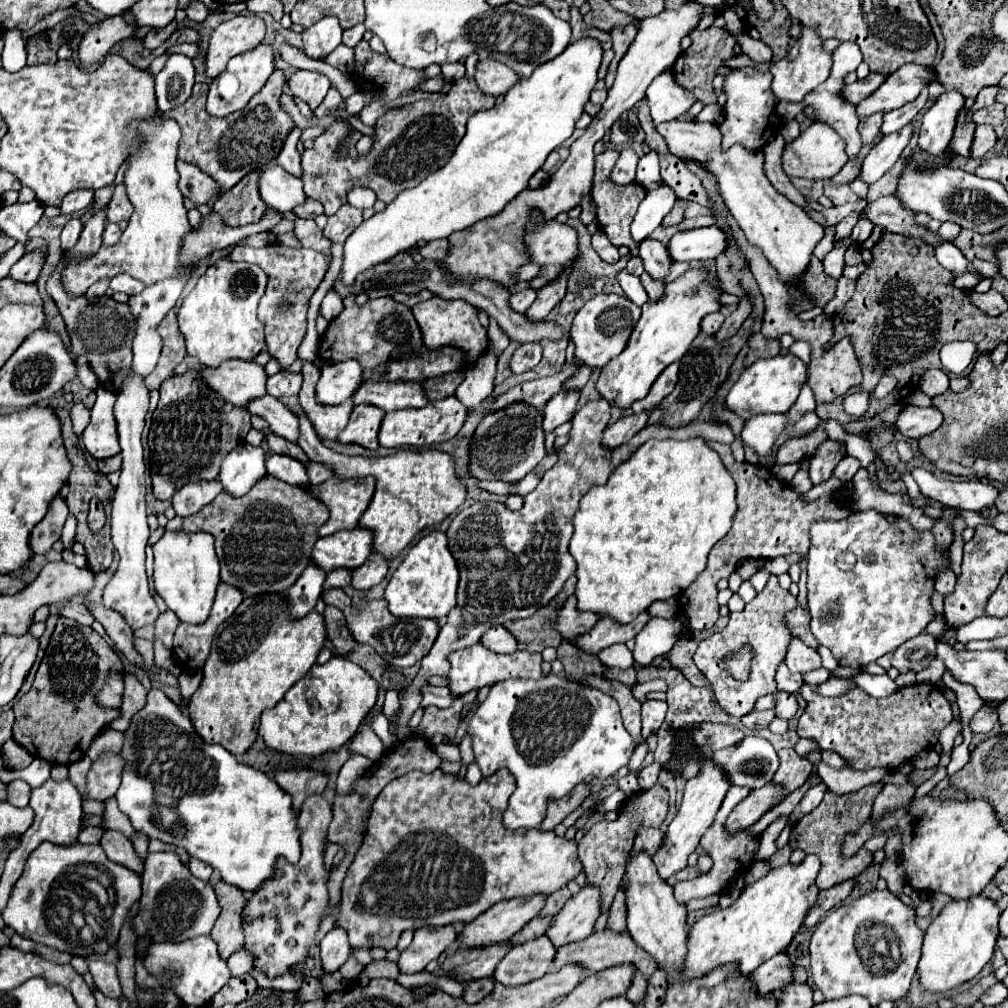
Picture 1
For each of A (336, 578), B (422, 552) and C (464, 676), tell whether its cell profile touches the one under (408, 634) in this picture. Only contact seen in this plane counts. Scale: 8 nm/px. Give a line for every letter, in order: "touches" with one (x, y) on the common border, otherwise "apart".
A: touches (333, 588)
B: touches (405, 616)
C: apart

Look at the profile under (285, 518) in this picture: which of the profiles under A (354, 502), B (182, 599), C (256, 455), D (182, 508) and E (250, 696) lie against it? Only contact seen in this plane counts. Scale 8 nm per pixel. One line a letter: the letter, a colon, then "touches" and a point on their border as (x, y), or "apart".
A: touches (325, 510)
B: touches (213, 547)
C: touches (246, 492)
D: touches (204, 506)
E: touches (263, 594)

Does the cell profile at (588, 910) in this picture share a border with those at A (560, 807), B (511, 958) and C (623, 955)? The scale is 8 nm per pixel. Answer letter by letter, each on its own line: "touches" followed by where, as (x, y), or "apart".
A: apart
B: touches (549, 941)
C: touches (575, 942)

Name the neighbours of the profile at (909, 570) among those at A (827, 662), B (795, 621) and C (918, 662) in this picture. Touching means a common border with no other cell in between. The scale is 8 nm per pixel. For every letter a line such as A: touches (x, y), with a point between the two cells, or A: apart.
A: touches (830, 653)
B: touches (810, 628)
C: touches (906, 640)

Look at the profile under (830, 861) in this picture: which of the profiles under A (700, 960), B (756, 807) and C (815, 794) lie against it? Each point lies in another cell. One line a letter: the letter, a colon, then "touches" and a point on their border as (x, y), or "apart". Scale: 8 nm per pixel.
A: touches (818, 870)
B: apart
C: touches (815, 807)

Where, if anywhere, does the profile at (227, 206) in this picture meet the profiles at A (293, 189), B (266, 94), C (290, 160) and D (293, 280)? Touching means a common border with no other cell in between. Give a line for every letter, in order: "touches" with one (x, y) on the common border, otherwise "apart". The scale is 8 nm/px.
A: touches (257, 190)
B: touches (239, 181)
C: apart
D: apart

